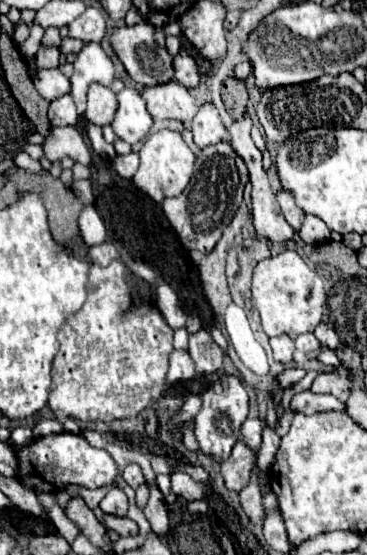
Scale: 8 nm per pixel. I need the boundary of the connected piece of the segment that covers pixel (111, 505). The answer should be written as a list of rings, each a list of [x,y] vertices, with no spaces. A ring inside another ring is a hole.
[[[112,486],[110,492],[102,498],[100,510],[104,514],[112,514],[112,516],[126,516],[126,510],[128,510],[126,494],[118,486]]]

